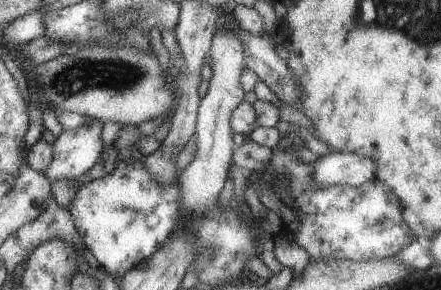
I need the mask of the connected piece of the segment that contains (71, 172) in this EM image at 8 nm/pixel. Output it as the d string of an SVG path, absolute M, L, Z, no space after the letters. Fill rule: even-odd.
M87 120L80 128L61 132L52 145L52 164L43 172L50 181L86 178L105 149L100 136L104 124L101 120Z

